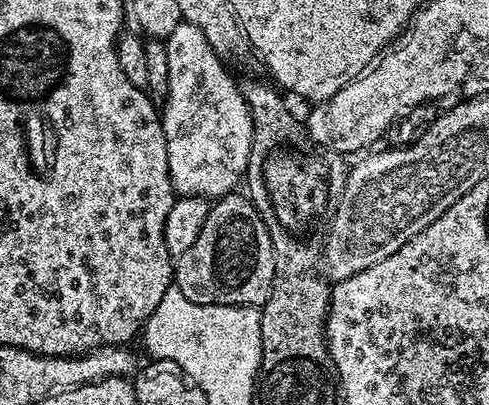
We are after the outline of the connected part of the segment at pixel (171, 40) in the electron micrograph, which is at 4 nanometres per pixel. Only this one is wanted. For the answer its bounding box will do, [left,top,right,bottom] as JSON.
[160,22,252,201]

